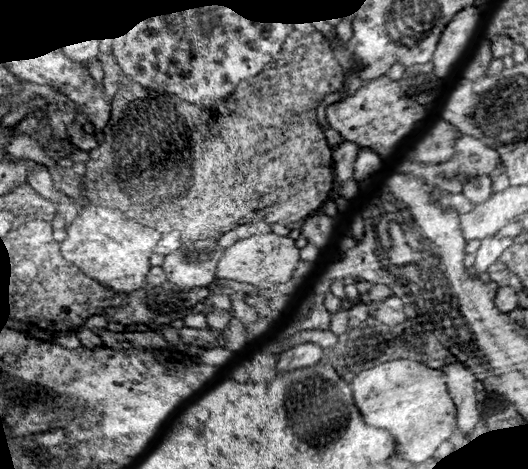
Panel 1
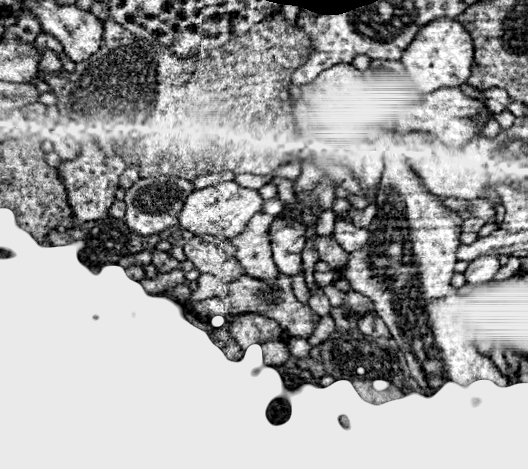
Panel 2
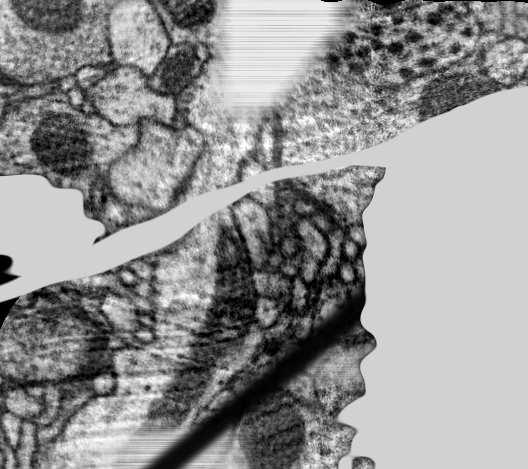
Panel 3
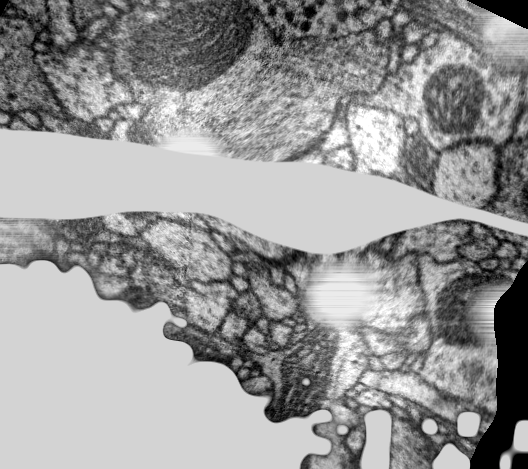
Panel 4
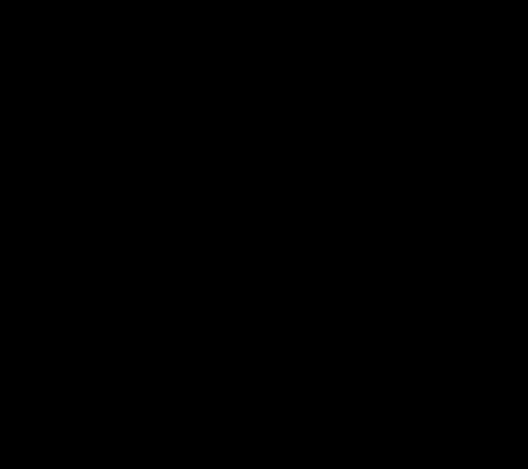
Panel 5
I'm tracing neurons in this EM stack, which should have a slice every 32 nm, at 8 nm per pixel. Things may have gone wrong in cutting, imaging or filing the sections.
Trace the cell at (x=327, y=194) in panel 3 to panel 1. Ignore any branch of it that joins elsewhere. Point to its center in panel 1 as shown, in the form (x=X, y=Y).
(x=175, y=170)

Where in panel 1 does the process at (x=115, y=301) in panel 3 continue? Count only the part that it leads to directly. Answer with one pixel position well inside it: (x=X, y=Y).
(x=491, y=250)

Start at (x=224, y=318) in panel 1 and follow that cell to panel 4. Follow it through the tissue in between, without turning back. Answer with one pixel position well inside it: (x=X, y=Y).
(x=113, y=267)

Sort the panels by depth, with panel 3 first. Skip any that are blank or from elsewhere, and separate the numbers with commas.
3, 2, 4, 1

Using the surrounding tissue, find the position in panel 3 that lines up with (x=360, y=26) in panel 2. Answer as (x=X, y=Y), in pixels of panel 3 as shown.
(x=202, y=12)

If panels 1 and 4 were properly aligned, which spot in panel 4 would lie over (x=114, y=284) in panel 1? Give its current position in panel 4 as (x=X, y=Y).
(x=68, y=104)

